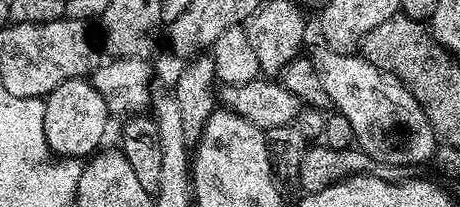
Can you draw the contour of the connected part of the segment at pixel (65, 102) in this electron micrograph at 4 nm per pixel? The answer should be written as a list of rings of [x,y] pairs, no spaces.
[[[88,78],[68,79],[45,99],[43,133],[54,155],[81,161],[92,156],[104,144],[101,142],[105,139],[109,119],[111,113],[107,109],[107,101],[103,101]]]

